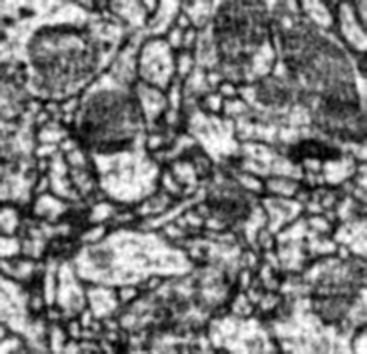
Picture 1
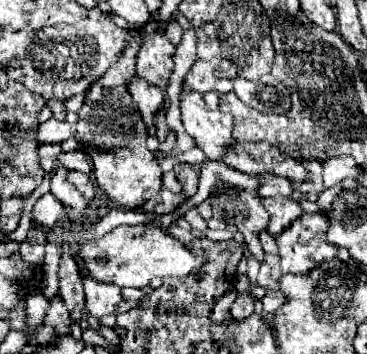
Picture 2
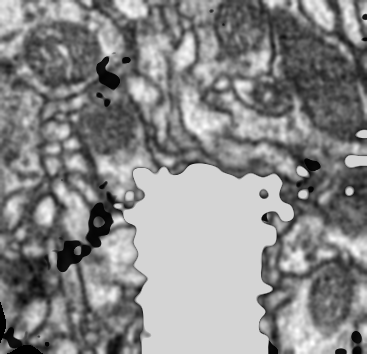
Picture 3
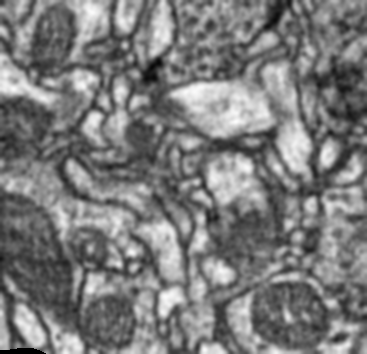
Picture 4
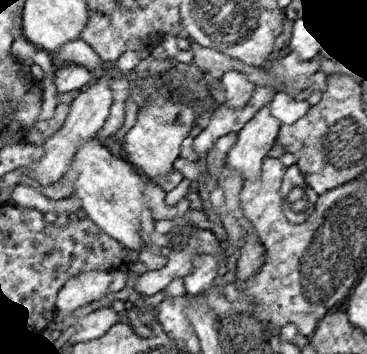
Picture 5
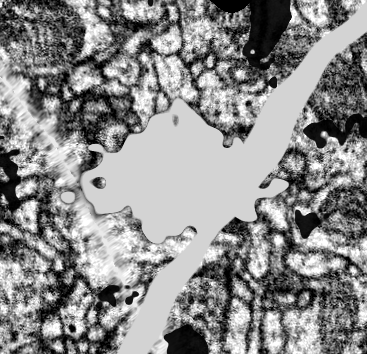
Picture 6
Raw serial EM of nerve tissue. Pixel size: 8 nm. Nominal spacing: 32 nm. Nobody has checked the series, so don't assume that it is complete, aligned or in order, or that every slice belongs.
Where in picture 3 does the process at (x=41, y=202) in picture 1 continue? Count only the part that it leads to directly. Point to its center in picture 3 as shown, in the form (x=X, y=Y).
(x=44, y=212)

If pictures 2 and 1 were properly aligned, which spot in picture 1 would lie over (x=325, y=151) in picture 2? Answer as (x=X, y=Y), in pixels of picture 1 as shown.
(x=325, y=151)

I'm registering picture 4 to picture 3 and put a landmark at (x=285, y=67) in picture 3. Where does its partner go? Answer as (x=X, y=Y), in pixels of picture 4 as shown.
(x=70, y=274)

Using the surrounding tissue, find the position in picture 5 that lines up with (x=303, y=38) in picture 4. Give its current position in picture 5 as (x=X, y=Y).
(x=0, y=170)

